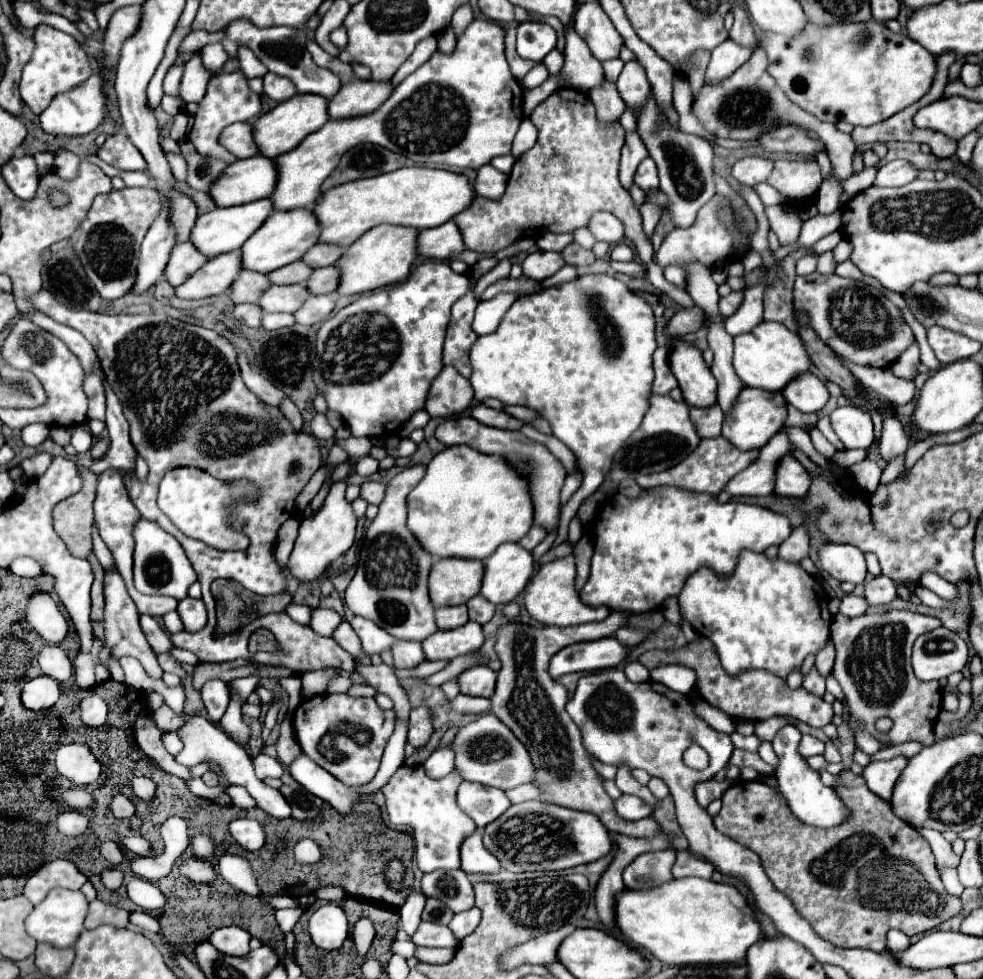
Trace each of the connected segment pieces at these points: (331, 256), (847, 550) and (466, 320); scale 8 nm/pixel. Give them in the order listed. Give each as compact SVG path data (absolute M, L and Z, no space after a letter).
M315 244L313 248L309 248L303 254L303 262L307 262L307 266L311 268L323 268L323 266L333 266L337 262L337 258L341 256L343 248L341 246L333 246L333 244Z
M825 542L819 550L821 566L839 582L861 584L867 576L865 554L851 544L829 544Z
M473 290L453 304L451 322L447 326L445 348L443 348L443 364L457 368L459 374L463 374L465 378L471 376L469 352L477 340L477 334L471 330L475 306L477 300L473 296Z

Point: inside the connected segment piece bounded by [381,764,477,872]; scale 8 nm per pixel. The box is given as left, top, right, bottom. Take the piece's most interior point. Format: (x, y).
(427, 804)

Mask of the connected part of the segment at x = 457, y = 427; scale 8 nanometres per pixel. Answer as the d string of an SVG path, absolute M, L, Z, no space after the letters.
M453 416L453 418L443 420L437 426L435 436L445 446L465 444L465 446L471 446L473 450L479 450L483 454L503 458L511 468L517 470L517 474L521 474L527 480L529 494L531 494L531 500L533 500L533 524L543 526L547 532L555 530L559 526L559 514L561 514L559 492L561 492L561 486L563 486L563 480L565 480L567 472L565 472L565 466L561 464L561 460L557 460L547 450L547 446L529 440L521 432L511 432L511 430L507 432L507 430L485 426L471 416Z

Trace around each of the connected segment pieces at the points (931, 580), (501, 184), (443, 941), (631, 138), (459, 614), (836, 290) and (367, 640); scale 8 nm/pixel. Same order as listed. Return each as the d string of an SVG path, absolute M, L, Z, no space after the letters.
M923 574L921 576L923 580L919 582L921 586L925 586L925 588L929 588L931 592L935 592L937 596L941 596L941 598L945 598L945 600L957 600L957 586L953 586L953 584L949 584L947 580L943 580L943 578L939 578L937 574Z
M487 164L487 166L479 168L473 190L475 190L475 194L485 196L485 198L497 198L499 194L505 192L505 186L507 186L507 176L501 174L499 170L495 170L491 164Z
M423 922L417 926L415 934L411 936L411 940L417 946L443 946L443 948L457 948L459 942L455 942L455 934L445 932L447 928L431 924L431 922Z
M629 132L625 146L623 146L623 154L621 154L621 168L619 168L619 182L621 186L629 192L631 184L633 184L633 174L639 166L639 162L647 156L647 148L643 144L643 140L639 138L637 132Z
M445 606L435 608L435 622L439 630L453 630L467 622L467 608L465 606Z
M837 274L797 276L793 286L793 312L807 316L809 326L835 352L859 366L887 368L913 342L913 332L905 324L897 306L893 306L879 290L839 278Z
M355 616L349 624L357 632L357 636L361 640L361 646L363 646L363 652L367 656L391 650L391 646L395 644L395 638L391 638L391 634L387 634L385 630L375 626L375 622L367 622L367 618Z

